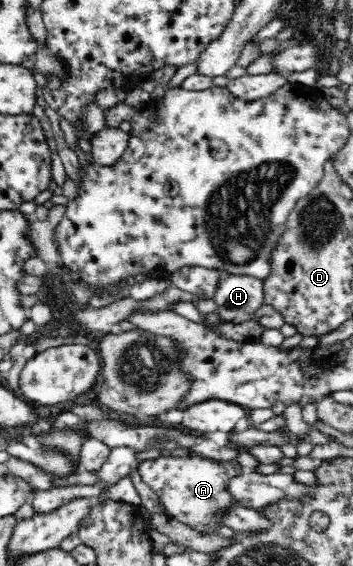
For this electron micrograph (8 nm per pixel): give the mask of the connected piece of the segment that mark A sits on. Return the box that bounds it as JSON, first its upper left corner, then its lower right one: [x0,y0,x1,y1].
[137,451,245,535]

